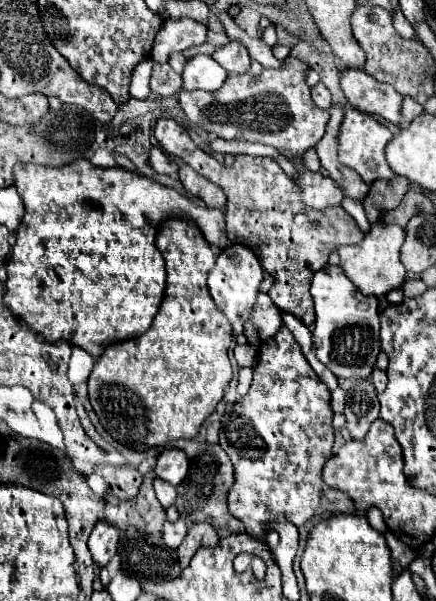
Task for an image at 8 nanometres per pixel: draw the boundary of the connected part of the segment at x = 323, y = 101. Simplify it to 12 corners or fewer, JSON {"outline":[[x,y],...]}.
{"outline":[[324,83],[312,87],[312,99],[322,109],[330,109],[330,91]]}

